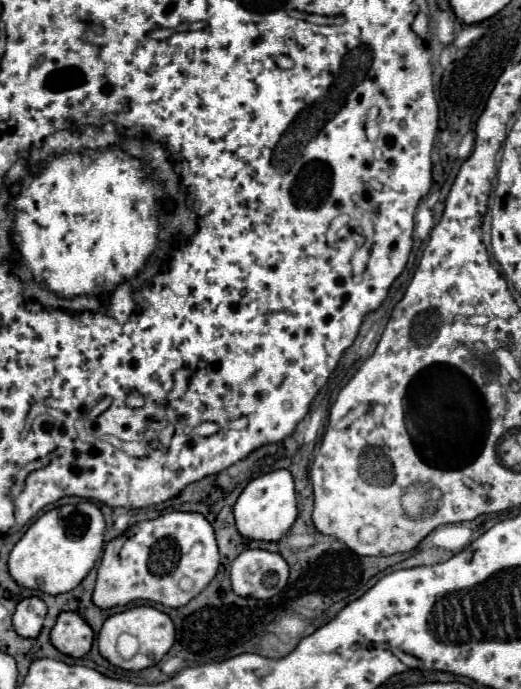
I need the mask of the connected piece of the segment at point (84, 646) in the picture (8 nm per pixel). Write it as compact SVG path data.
M62 612L50 632L50 640L62 654L82 658L92 646L94 632L78 612Z

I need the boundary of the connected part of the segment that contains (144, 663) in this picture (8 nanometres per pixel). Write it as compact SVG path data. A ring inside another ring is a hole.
M136 606L136 608L130 608L130 610L124 610L124 612L118 612L118 614L112 614L104 620L104 626L98 634L98 648L100 648L100 654L114 666L120 666L124 670L144 670L156 662L162 660L162 656L172 648L172 644L176 641L176 631L172 620L168 614L152 608L152 606ZM122 632L128 632L132 636L138 636L138 642L140 642L140 652L130 658L130 660L124 660L118 652L116 652L116 638L122 634Z

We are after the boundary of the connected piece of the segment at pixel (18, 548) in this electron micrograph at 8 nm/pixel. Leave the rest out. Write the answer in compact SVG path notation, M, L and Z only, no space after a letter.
M90 500L44 512L12 548L8 560L10 576L20 586L42 590L46 594L64 594L74 590L102 554L104 526L106 524L100 508Z

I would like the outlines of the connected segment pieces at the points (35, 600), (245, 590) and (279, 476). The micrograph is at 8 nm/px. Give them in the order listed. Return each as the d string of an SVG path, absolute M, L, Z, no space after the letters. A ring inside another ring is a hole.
M30 596L18 602L14 612L14 628L24 638L36 638L42 630L46 616L46 604L38 596Z
M244 550L230 564L232 588L238 596L254 596L268 600L278 594L288 582L286 560L268 550Z
M272 470L248 482L248 486L238 496L233 506L236 528L244 538L276 542L280 540L296 520L296 494L294 494L294 478L288 470Z

